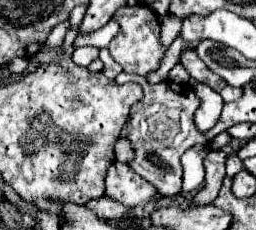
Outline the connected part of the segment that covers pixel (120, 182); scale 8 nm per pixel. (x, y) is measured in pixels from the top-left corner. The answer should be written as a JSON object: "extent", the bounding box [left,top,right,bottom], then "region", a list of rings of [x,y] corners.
{"extent":[106,161,156,209],"region":[[[116,161],[112,167],[108,167],[106,195],[120,201],[122,205],[140,209],[140,207],[144,207],[144,203],[148,203],[156,195],[156,189],[152,189],[152,185],[148,185],[148,181],[144,181],[142,177],[132,173],[132,169],[128,169],[128,165]]]}

